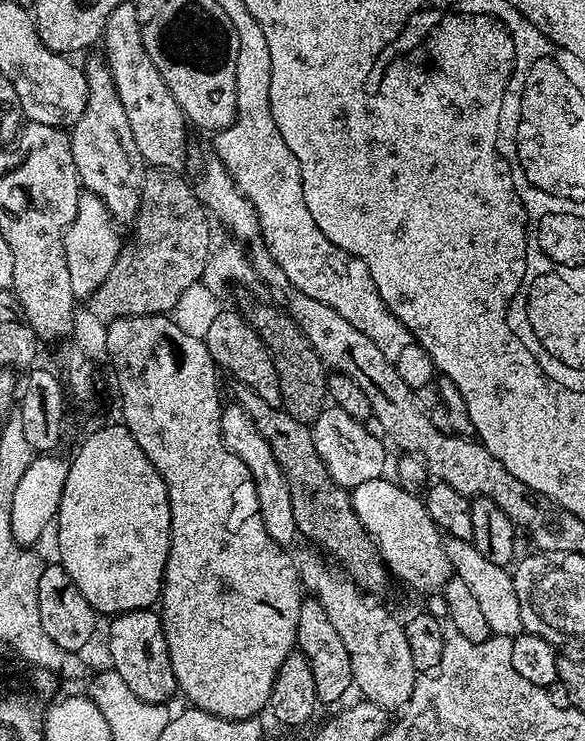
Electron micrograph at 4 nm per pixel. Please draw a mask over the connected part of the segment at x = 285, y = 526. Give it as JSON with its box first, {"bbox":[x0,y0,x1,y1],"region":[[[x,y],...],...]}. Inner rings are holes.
{"bbox":[220,402,298,546],"region":[[[235,402],[225,403],[220,414],[220,433],[224,444],[246,462],[246,470],[250,470],[252,481],[258,494],[260,503],[260,517],[274,542],[285,546],[292,546],[298,540],[296,523],[294,522],[294,502],[290,498],[290,486],[282,466],[274,458],[270,444],[262,434],[258,434],[258,426],[250,422],[250,414],[242,410],[242,406]]]}

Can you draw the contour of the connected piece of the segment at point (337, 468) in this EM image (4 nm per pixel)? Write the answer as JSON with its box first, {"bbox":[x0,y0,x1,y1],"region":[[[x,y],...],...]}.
{"bbox":[311,406,388,490],"region":[[[335,406],[325,407],[324,412],[311,425],[314,446],[330,478],[338,486],[349,490],[385,475],[384,463],[388,460],[388,452],[384,449],[385,441],[364,428],[367,427],[361,421],[350,418],[346,410]]]}

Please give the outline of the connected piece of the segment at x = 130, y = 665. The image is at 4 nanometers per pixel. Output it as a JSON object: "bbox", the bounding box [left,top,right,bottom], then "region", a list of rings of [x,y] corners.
{"bbox":[108,608,178,704],"region":[[[139,608],[133,612],[121,612],[111,617],[108,628],[108,656],[112,659],[111,667],[142,698],[142,702],[168,704],[178,689],[172,663],[168,657],[168,647],[164,641],[164,627],[159,611],[152,608]]]}

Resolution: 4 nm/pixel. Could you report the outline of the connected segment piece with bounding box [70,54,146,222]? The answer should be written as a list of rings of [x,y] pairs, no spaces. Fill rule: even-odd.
[[[97,54],[88,61],[83,61],[82,67],[88,87],[86,110],[82,110],[82,118],[78,118],[78,122],[70,128],[76,175],[80,177],[81,185],[106,206],[113,221],[132,222],[140,208],[142,178],[146,165],[138,150],[138,142],[134,142],[134,130],[130,130],[126,106],[122,106],[122,98],[118,98],[118,90],[114,86],[107,59]]]

